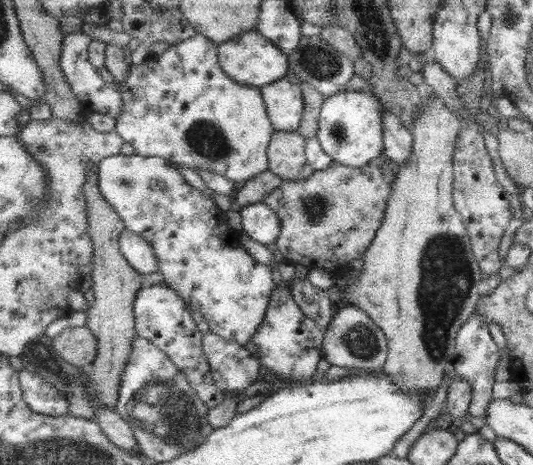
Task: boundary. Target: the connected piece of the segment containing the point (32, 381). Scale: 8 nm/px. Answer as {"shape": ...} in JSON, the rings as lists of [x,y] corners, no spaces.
{"shape":[[[24,368],[19,373],[24,400],[32,410],[53,417],[70,414],[70,403],[63,391],[47,383],[39,373]]]}

